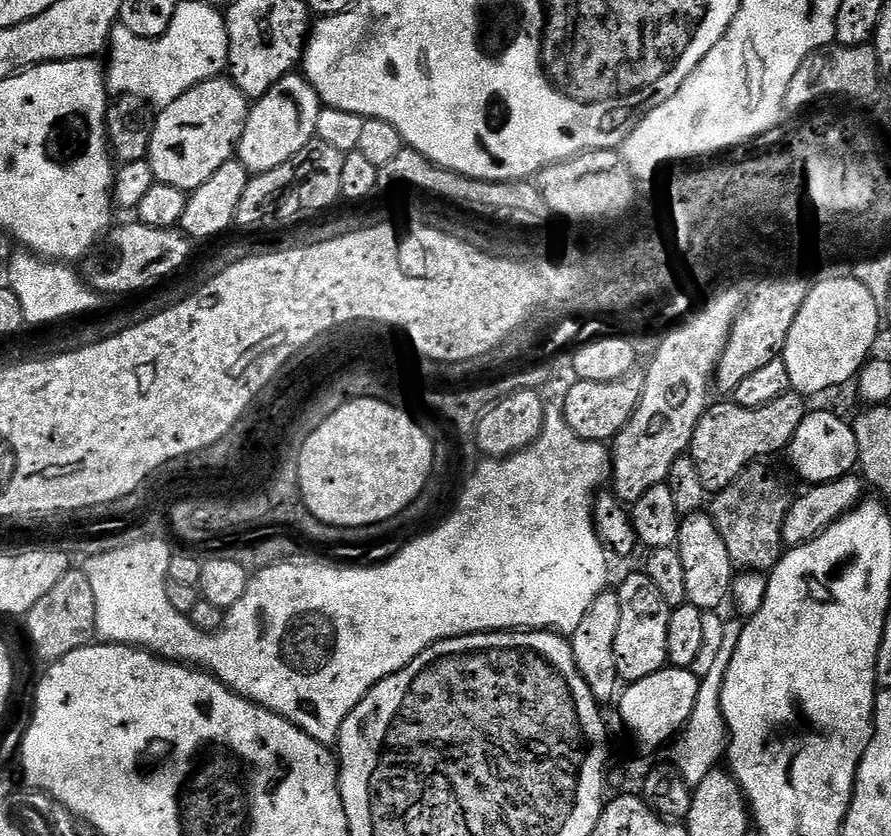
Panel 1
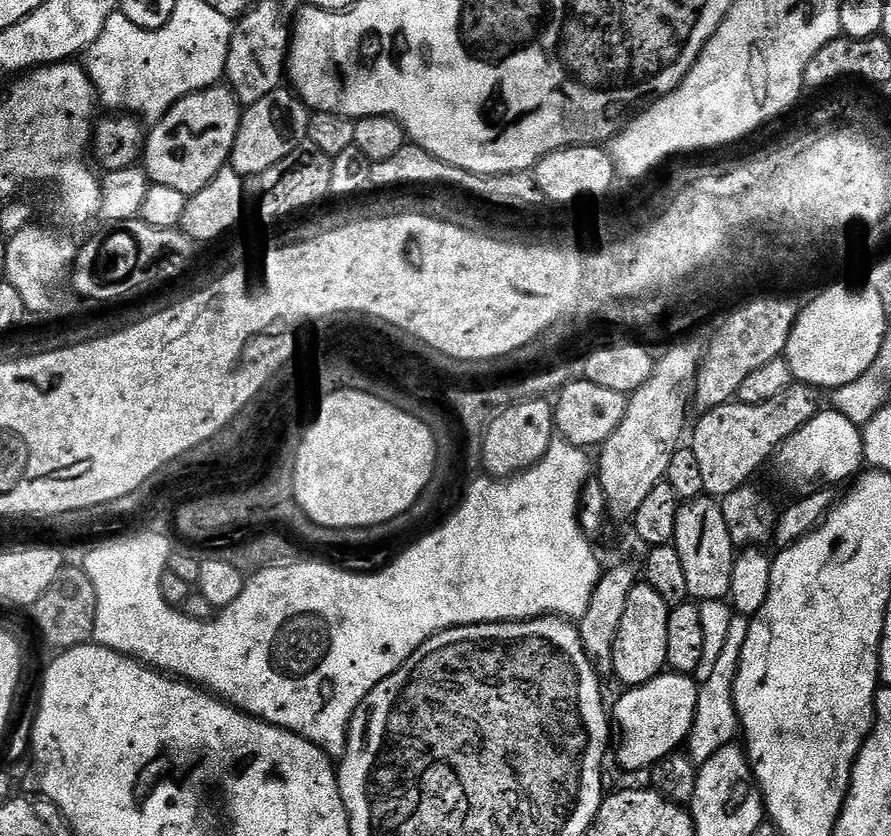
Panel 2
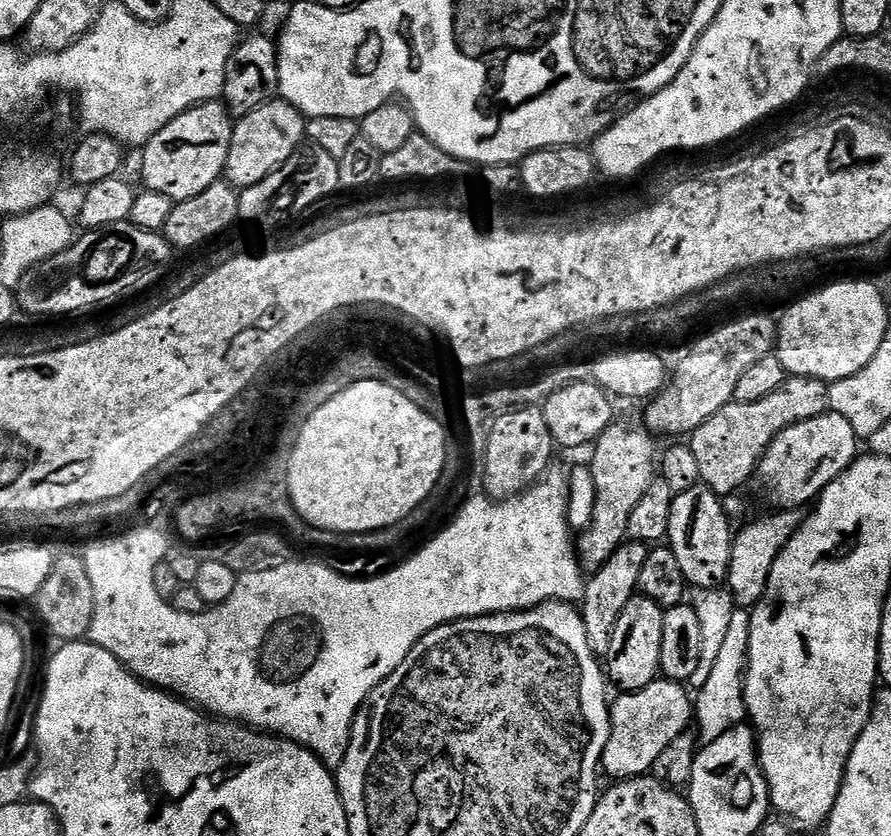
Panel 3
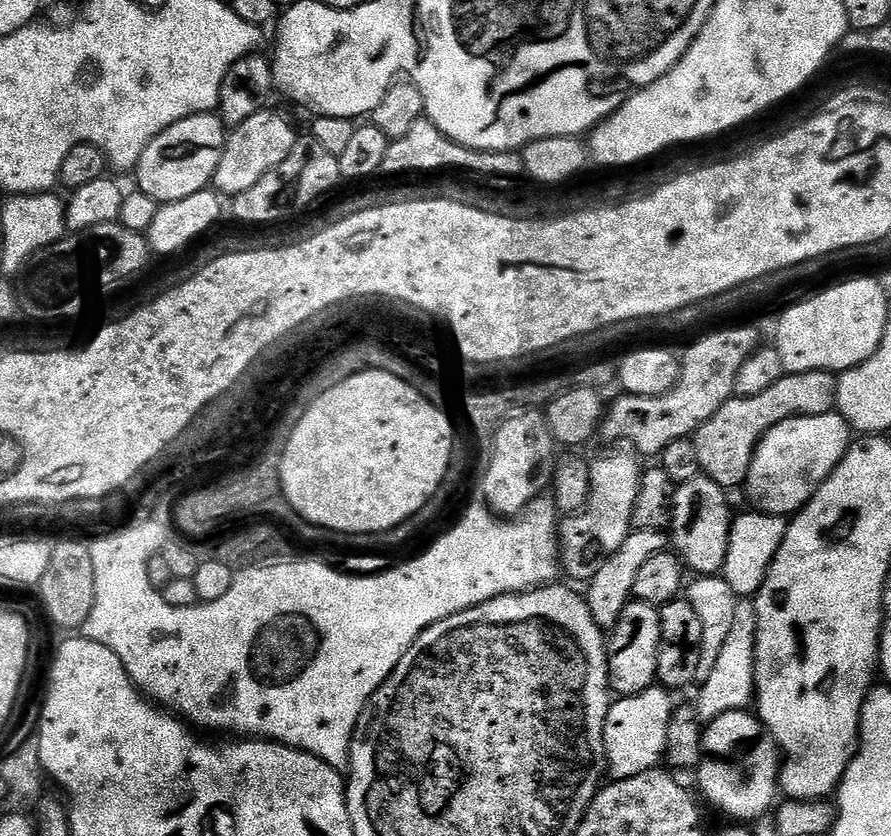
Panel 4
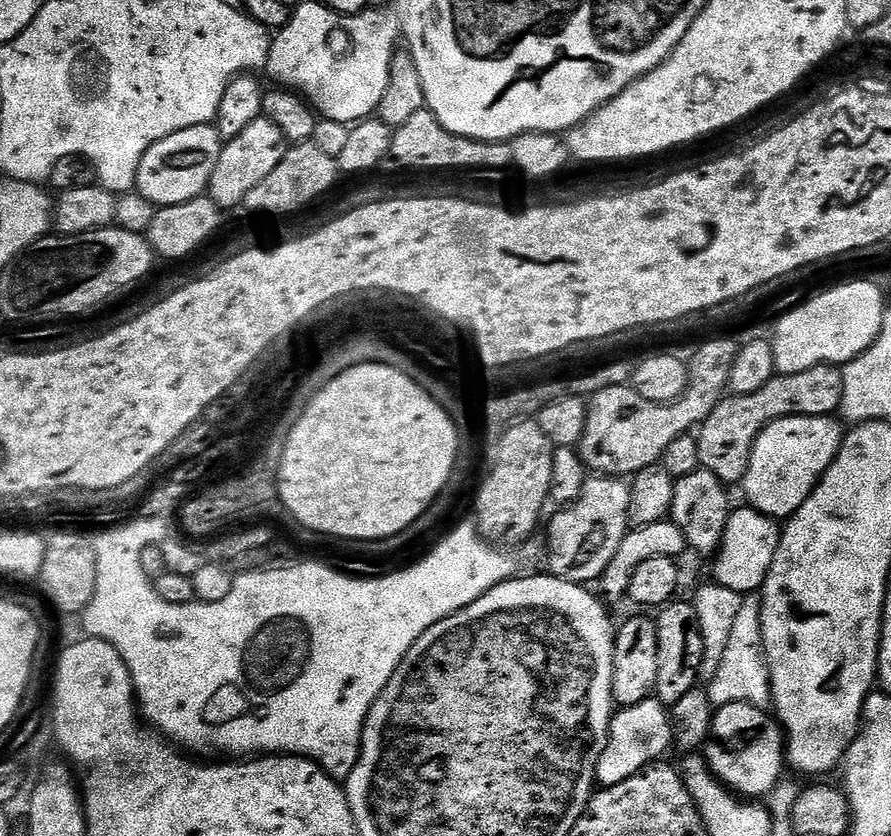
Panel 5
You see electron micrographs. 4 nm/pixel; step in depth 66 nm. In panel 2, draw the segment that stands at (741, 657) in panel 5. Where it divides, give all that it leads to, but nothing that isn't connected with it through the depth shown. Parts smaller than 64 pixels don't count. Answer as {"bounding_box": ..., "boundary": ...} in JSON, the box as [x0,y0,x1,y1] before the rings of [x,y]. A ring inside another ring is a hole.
{"bounding_box":[686,614,748,758],"boundary":[[[739,614],[733,615],[718,663],[715,664],[707,682],[699,685],[700,701],[696,707],[696,720],[692,723],[692,730],[686,741],[687,755],[693,758],[707,758],[715,749],[722,748],[725,744],[731,744],[737,739],[740,719],[736,716],[732,691],[734,690],[734,678],[738,674],[742,646],[746,646],[747,633],[748,620]]]}

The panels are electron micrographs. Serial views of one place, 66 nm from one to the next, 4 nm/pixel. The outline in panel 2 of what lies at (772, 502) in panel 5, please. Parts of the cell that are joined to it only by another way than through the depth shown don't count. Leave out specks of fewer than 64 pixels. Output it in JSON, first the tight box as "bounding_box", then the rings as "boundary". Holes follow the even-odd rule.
{"bounding_box":[774,411,865,494],"boundary":[[[817,411],[816,416],[810,418],[810,422],[806,422],[806,426],[802,426],[802,430],[790,434],[790,438],[786,438],[786,442],[778,449],[774,457],[774,465],[776,464],[777,470],[780,471],[781,478],[796,491],[796,494],[824,490],[832,486],[828,484],[840,484],[843,480],[851,481],[865,463],[861,425],[850,422],[850,418],[846,418],[841,412],[827,411]]]}

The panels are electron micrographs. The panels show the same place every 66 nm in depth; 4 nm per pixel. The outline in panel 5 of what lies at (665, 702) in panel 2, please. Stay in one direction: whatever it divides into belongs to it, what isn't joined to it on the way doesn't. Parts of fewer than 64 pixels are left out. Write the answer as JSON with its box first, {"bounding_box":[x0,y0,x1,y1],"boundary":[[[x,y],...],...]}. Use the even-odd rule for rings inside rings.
{"bounding_box":[596,698,673,788],"boundary":[[[649,698],[629,708],[620,708],[608,728],[608,741],[596,767],[596,784],[600,788],[613,788],[618,782],[626,782],[626,778],[638,774],[646,765],[657,763],[673,744],[672,717],[659,700]]]}

